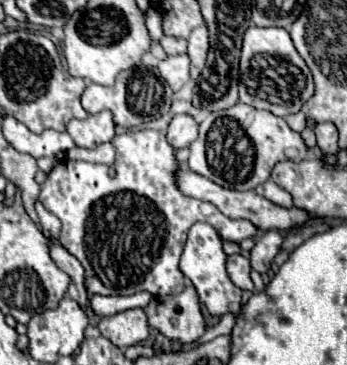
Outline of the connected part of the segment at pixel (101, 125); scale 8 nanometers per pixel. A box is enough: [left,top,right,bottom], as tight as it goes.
[68,110,114,148]

